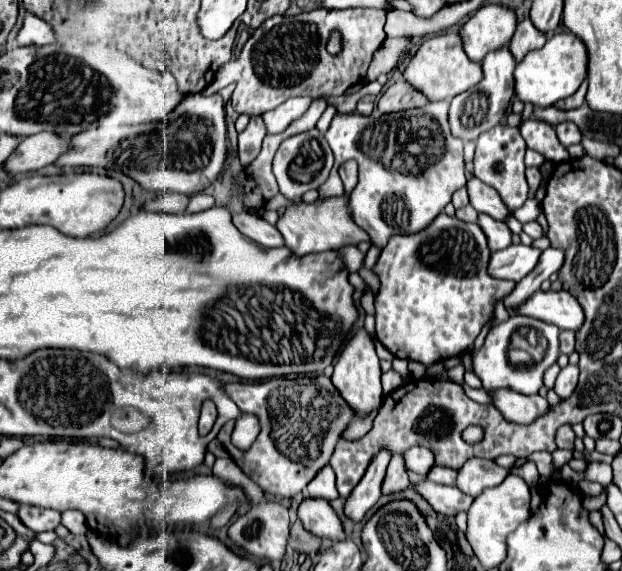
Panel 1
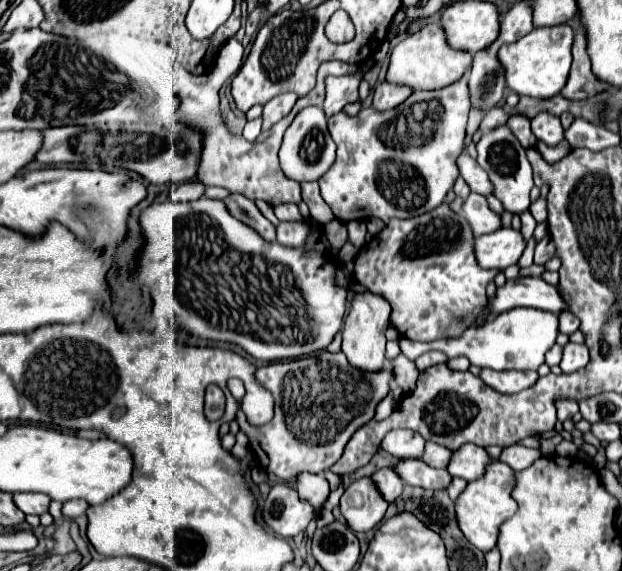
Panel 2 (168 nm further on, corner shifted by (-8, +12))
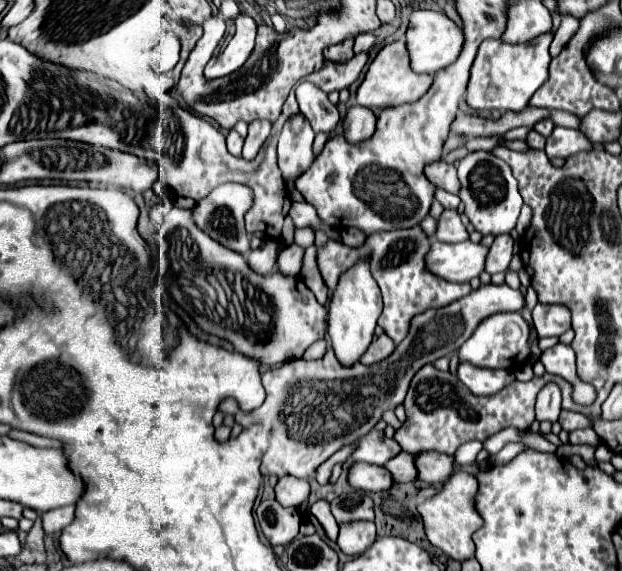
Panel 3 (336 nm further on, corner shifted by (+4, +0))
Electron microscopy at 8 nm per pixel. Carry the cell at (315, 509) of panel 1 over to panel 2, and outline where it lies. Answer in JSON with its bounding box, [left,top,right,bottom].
[298,472,330,510]

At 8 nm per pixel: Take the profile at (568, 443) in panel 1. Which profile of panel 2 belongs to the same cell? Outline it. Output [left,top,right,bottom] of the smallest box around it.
[556,398,578,422]

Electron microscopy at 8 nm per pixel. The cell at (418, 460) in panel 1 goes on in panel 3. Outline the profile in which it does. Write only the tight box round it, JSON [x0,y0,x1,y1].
[352,430,402,466]

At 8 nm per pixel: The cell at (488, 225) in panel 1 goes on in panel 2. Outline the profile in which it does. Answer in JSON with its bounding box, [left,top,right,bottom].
[462,192,502,236]

